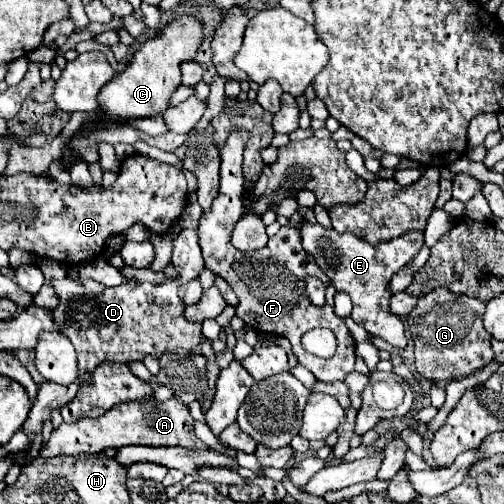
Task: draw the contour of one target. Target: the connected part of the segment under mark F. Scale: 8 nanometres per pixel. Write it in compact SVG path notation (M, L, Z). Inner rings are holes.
M233 132L225 140L225 148L221 148L221 184L217 200L213 200L213 208L209 212L203 212L197 232L199 232L199 244L203 250L205 268L209 268L215 276L221 276L237 294L237 316L257 332L269 332L283 336L291 342L295 356L299 358L299 364L303 364L307 370L313 372L313 376L321 382L335 382L345 380L347 374L353 372L355 366L355 340L351 338L343 318L339 318L333 312L333 294L335 288L329 284L329 278L325 272L303 252L299 242L299 230L297 226L283 226L273 238L269 238L267 246L255 252L241 252L231 244L231 232L237 224L237 220L243 216L243 204L241 204L241 190L243 190L243 148L245 148L245 132ZM307 274L317 276L327 286L325 306L313 306L303 296L303 278ZM313 328L329 328L337 336L337 352L323 360L319 356L313 356L303 350L301 336Z

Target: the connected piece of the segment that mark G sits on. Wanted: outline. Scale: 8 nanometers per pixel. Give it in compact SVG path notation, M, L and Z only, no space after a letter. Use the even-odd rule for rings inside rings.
M437 288L425 294L423 298L419 298L417 306L407 316L407 326L415 342L415 372L425 380L439 382L439 380L449 380L449 378L463 378L487 366L495 358L495 354L489 342L491 336L483 328L483 312L485 312L485 304L481 300L469 298L469 296L457 296L449 292L447 288Z

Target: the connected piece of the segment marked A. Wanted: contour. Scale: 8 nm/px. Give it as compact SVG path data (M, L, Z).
M149 396L149 400L137 400L133 404L117 404L109 412L105 412L99 418L89 420L77 420L71 424L61 424L51 432L51 438L41 446L39 454L41 458L53 458L59 454L99 454L107 448L119 448L119 446L183 446L193 450L207 448L193 432L193 418L189 414L189 408L179 398L169 398L165 402L155 400Z

